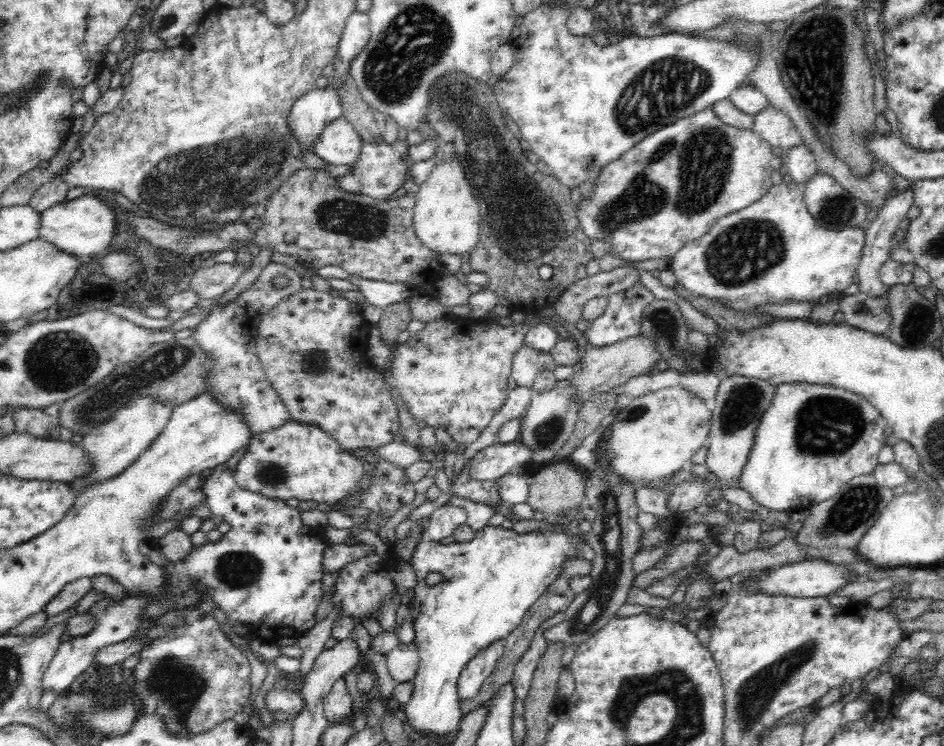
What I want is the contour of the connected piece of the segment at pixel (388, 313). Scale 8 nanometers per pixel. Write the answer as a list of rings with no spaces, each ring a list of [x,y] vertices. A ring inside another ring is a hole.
[[[408,300],[391,304],[383,310],[383,314],[376,326],[379,328],[381,338],[387,346],[392,343],[396,344],[398,334],[406,330],[408,323],[412,319]]]

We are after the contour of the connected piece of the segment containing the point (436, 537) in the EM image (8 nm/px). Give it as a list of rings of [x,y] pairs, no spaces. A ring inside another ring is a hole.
[[[447,504],[434,510],[426,525],[426,535],[432,541],[439,543],[444,538],[454,535],[454,532],[467,522],[464,509]]]

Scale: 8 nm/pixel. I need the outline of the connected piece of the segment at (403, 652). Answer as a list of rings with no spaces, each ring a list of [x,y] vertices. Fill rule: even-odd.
[[[399,642],[385,657],[388,673],[396,684],[413,680],[419,667],[419,652],[416,646]]]

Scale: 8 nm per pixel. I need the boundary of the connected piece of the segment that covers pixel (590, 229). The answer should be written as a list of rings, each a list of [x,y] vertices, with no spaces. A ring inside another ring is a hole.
[[[713,106],[698,114],[652,132],[634,144],[620,158],[602,168],[594,182],[594,194],[582,198],[577,210],[582,232],[590,240],[603,240],[624,262],[674,257],[681,248],[700,238],[708,229],[733,212],[746,208],[763,197],[772,186],[771,144],[750,130],[735,129],[716,116]]]

